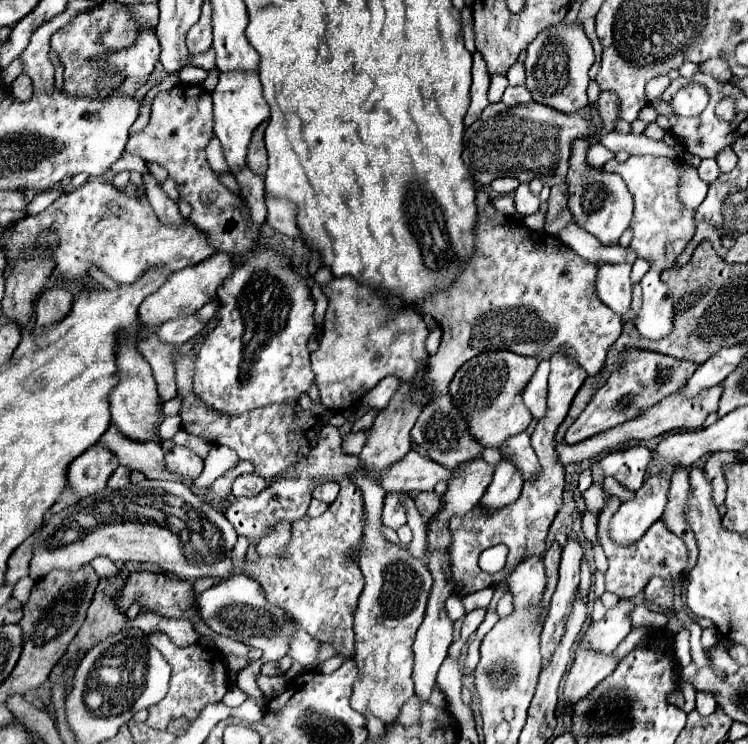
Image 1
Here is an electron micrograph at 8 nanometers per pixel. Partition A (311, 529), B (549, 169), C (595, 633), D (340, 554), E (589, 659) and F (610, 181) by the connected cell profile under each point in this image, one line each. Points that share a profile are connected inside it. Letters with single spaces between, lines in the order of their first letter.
A D
B
C
E
F

